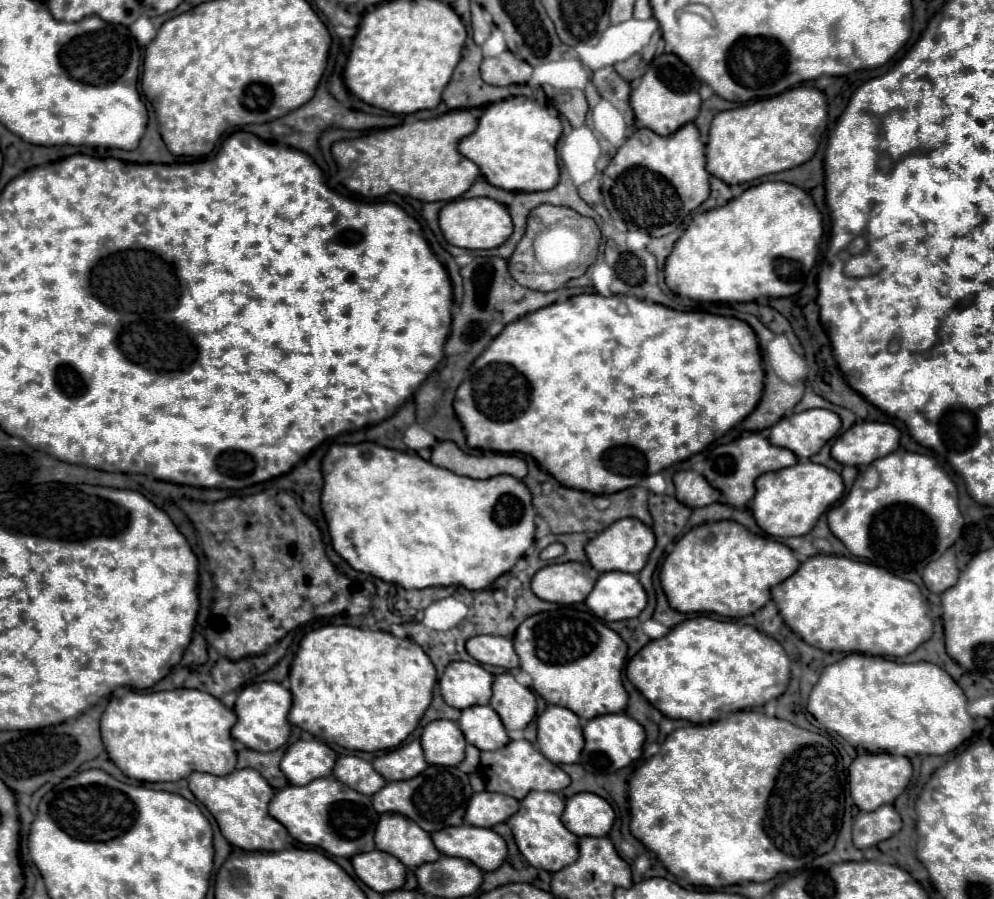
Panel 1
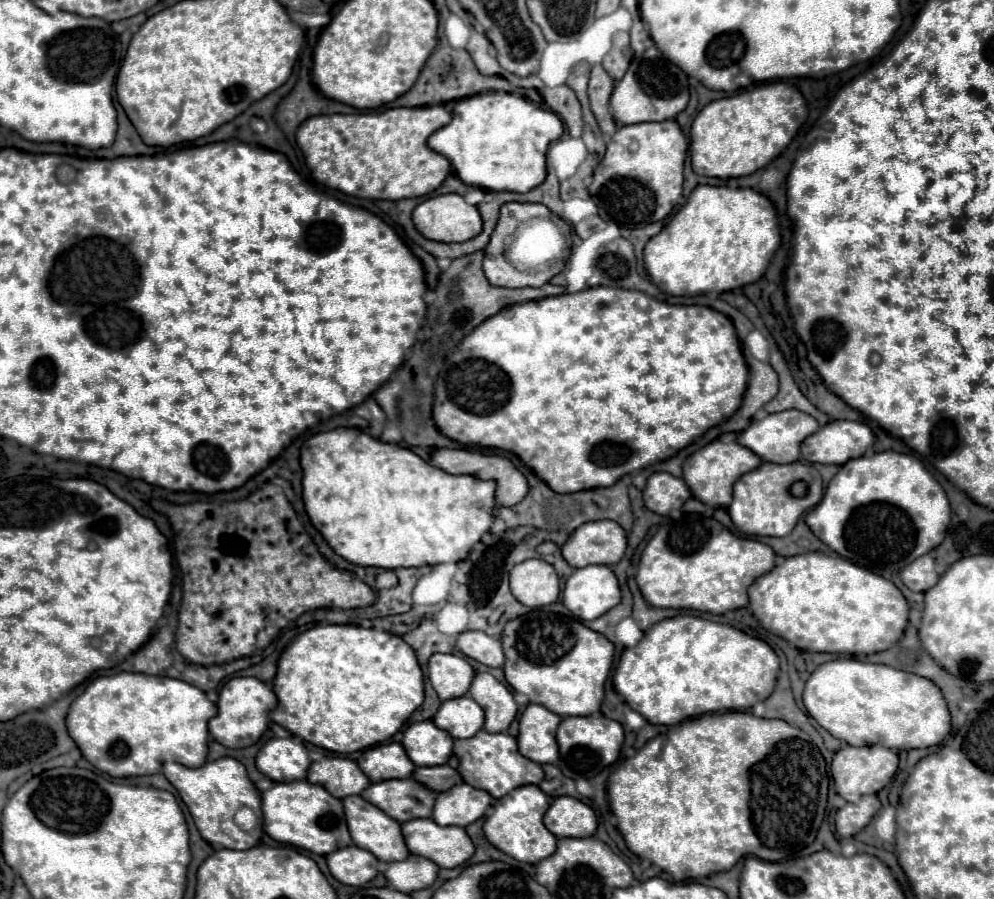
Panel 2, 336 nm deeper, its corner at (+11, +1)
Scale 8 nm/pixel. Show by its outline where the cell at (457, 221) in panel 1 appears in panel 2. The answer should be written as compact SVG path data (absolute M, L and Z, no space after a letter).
M442 194L442 196L424 200L414 208L412 220L416 224L416 230L424 238L430 238L436 242L466 242L482 230L482 218L478 208L468 204L460 194Z

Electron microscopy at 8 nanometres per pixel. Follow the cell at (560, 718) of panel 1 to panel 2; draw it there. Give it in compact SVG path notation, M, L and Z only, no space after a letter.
M528 704L520 716L518 750L522 752L522 756L538 764L554 764L558 760L558 722L558 714L540 704Z

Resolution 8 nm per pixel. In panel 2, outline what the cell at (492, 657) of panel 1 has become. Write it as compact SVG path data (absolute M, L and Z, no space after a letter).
M476 630L462 632L456 640L456 646L464 656L478 660L490 668L498 668L504 664L502 642L498 638L488 636L486 632L476 632Z

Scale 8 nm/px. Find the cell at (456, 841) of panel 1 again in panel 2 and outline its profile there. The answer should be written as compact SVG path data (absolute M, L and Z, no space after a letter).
M410 820L402 824L406 846L440 868L456 868L474 854L474 844L464 828L438 826L434 820Z

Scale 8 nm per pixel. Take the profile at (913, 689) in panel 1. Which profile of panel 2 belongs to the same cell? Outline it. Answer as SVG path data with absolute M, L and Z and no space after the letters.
M846 658L820 664L806 682L804 706L822 728L850 746L882 744L892 750L928 748L942 742L950 732L950 714L940 688L922 676L886 664Z

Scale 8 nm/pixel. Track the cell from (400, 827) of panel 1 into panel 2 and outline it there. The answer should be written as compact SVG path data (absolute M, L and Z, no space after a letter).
M346 796L342 800L342 804L344 804L344 814L346 814L346 822L348 822L348 830L350 830L352 842L358 848L366 848L368 852L372 852L382 862L406 860L408 848L404 844L404 836L402 836L400 824L394 818L386 816L380 808L374 808L374 804L366 802L360 796Z

